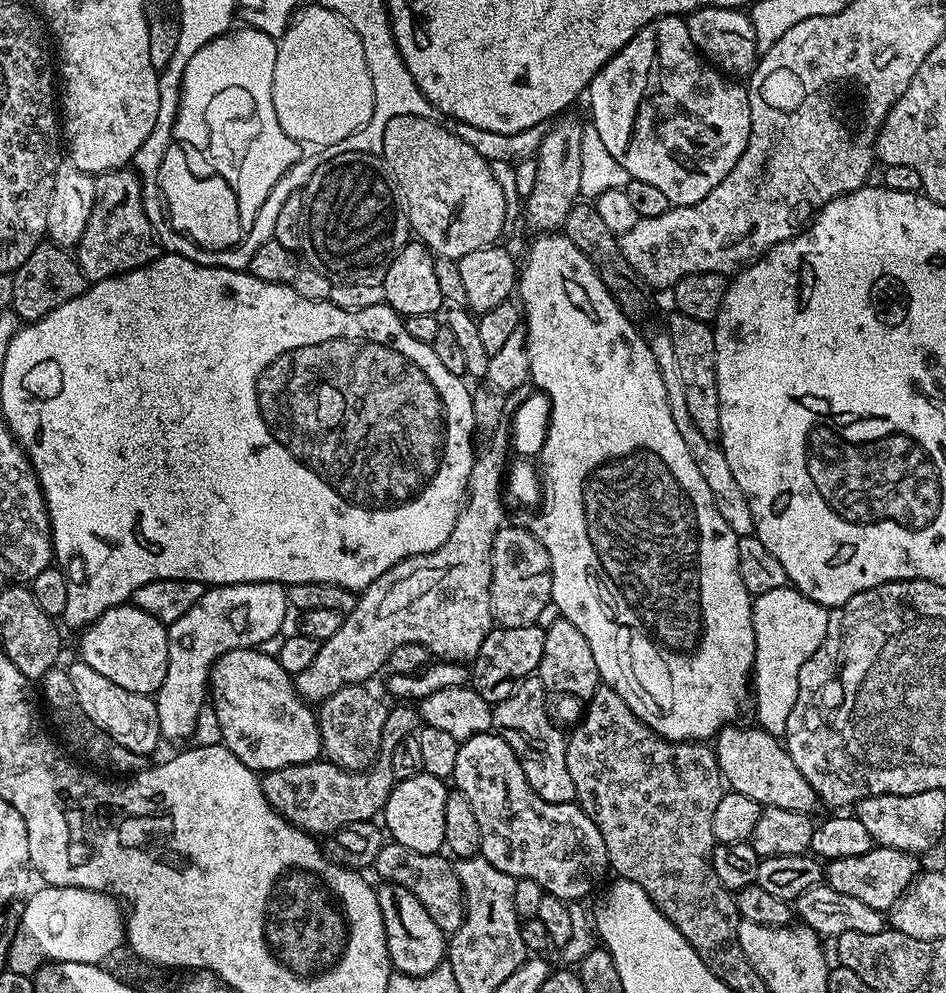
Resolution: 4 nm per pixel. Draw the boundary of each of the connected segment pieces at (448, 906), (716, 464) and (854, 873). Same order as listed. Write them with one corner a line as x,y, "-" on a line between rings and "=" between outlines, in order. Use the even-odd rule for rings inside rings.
388,842
378,854
374,871
381,876
381,881
406,886
406,890
410,890
410,894
414,894
414,898
418,898
418,902
426,906
426,914
430,914
430,918
438,922
443,932
451,934
464,921
464,888
458,882
453,861
443,860
442,857
440,854
418,854
406,850
406,846
=
664,330
654,333
653,336
649,335
647,341
654,354
654,362
658,362
658,374
662,374
662,382
666,386
666,398
670,402
670,414
674,414
674,426
678,426
678,434
682,434
686,447
690,449
690,454
694,454
694,462
698,462
698,470
702,474
702,478
706,478
706,486
710,486
710,494
714,494
714,506
718,506
718,514
722,514
726,526
730,526
730,530
734,530
734,534
738,538
753,535
754,529
748,499
742,486
738,486
738,482
734,482
734,473
730,471
730,466
726,463
726,454
720,449
717,441
707,440
690,418
680,368
674,355
674,342
=
874,846
858,858
827,861
826,883
842,894
850,894
850,898
866,902
866,906
874,910
887,913
898,900
903,898
913,880
920,875
922,865
916,860
919,859
910,852

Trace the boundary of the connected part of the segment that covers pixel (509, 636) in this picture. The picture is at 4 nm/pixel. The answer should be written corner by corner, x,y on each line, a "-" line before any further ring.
539,623
527,624
526,626
514,626
513,628
493,627
491,632
486,634
478,654
470,661
470,686
486,702
495,706
514,690
528,676
535,676
540,671
542,662
542,646
546,646
544,628

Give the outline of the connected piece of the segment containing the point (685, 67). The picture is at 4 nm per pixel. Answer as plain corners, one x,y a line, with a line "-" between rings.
661,18
650,22
606,66
597,76
592,79
586,93
586,101
592,107
591,123
598,130
598,138
604,140
606,150
624,167
633,180
645,180
650,182
650,186
658,186
662,194
668,196
668,203
672,206
681,204
696,204
700,197
705,196
710,188
716,185
716,181
724,177
725,172
732,169
732,164
738,162
740,150
746,146
748,141
748,94
747,91
740,88
739,83
725,78
718,74
717,69
711,67
707,60
703,59
699,52
696,51
690,38
690,30
687,28
685,21
680,18

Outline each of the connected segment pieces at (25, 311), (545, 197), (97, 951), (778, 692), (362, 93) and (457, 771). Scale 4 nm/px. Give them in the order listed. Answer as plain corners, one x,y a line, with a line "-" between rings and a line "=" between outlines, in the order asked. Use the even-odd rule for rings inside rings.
41,242
18,266
16,271
11,273
12,278
12,303
11,311
17,321
31,322
42,319
50,310
58,310
62,302
70,302
70,298
78,298
84,293
86,281
80,264
76,261
71,251
59,248
51,242
=
568,118
557,119
544,133
540,148
534,157
534,186
526,194
525,200
528,201
524,200
522,204
524,216
536,234
552,234
563,229
566,214
581,199
582,134
585,125
576,120
564,119
=
51,886
38,888
23,901
20,908
20,925
16,928
14,942
10,942
8,951
8,970
14,971
15,974
31,977
41,964
53,960
103,965
104,959
111,952
118,951
120,944
122,948
126,940
126,912
117,897
81,888
54,888
=
794,587
755,597
752,602
752,625
756,635
756,663
754,665
754,704
759,727
771,736
783,737
790,710
798,698
798,674
804,663
822,646
826,638
829,609
806,598
=
312,8
303,13
280,53
281,57
276,63
276,111
280,113
280,123
288,128
288,132
292,132
292,136
296,136
296,140
325,144
329,148
354,135
370,122
374,101
371,76
364,76
364,54
360,53
356,36
352,36
348,27
340,24
332,12
=
495,731
474,734
474,738
460,741
458,763
454,766
454,774
451,779
456,783
455,787
462,794
466,794
466,799
470,801
470,807
473,808
474,814
478,818
478,830
482,830
480,855
486,858
486,862
490,862
490,866
498,866
498,870
515,876
517,880
533,880
534,882
538,882
538,886
542,886
547,895
557,896
560,900
567,900
569,902
583,901
585,899
583,896
590,895
591,892
595,890
596,883
598,883
604,875
609,875
610,865
608,855
606,854
606,842
602,842
602,834
598,830
598,826
594,826
592,819
590,819
590,817
582,811
580,805
575,802
570,804
555,804
554,802
546,802
542,798
538,798
538,794
534,794
530,782
526,782
526,774
514,754
514,750
510,750
508,743
505,742
501,736
496,735

